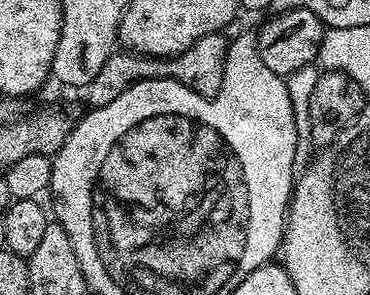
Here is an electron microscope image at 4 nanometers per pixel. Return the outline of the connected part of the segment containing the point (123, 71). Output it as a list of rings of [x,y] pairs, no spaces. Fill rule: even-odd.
[[[208,33],[203,35],[194,45],[187,47],[187,51],[177,53],[174,57],[146,57],[144,53],[132,51],[110,52],[107,63],[99,67],[95,79],[84,90],[83,96],[90,102],[92,108],[107,107],[111,99],[119,99],[127,87],[143,79],[175,79],[187,87],[191,87],[199,95],[214,97],[223,83],[225,70],[225,50],[227,41],[221,33]]]

